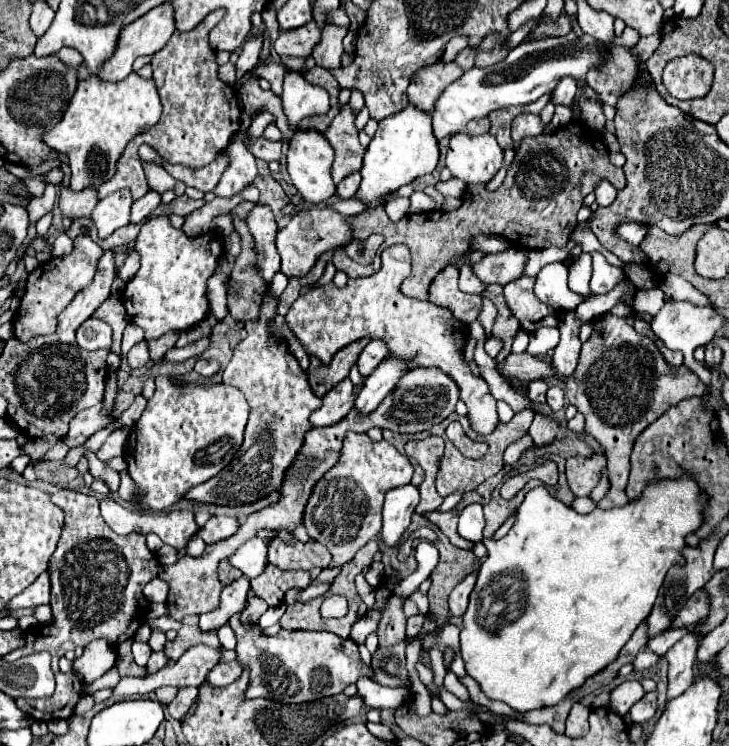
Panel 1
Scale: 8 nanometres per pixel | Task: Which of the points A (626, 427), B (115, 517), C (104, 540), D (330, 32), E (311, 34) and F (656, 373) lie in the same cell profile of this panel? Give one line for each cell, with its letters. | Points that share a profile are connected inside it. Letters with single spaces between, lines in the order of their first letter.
A F
B
C
D
E

